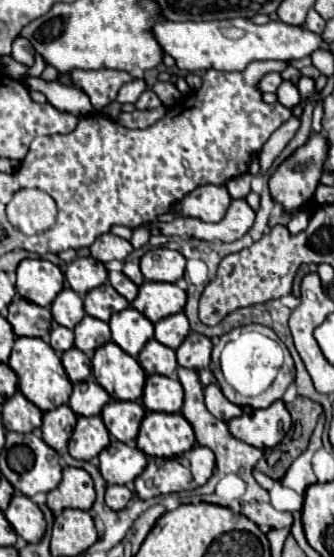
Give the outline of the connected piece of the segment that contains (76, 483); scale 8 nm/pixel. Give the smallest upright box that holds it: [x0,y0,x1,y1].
[47,467,95,515]

